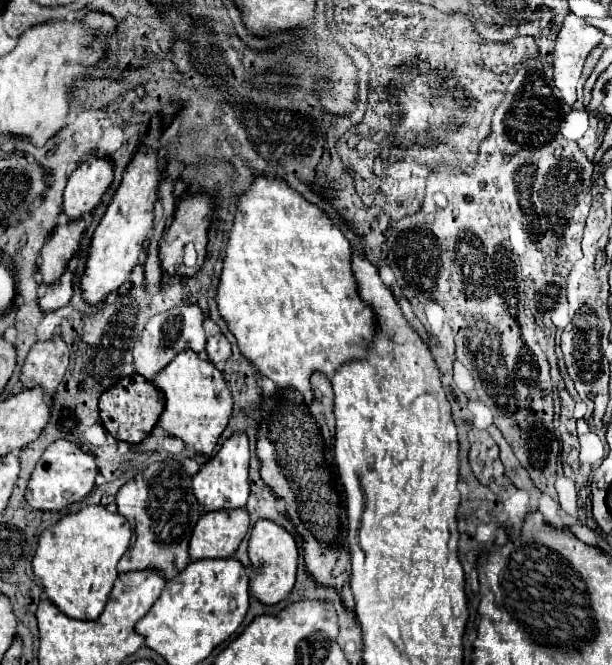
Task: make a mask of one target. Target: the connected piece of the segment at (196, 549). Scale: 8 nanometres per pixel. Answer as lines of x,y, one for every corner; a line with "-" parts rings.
246,508
204,512
194,526
190,540
190,558
228,558
246,536
250,514

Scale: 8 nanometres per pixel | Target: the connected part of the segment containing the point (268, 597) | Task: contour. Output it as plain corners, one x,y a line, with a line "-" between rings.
262,518
254,524
250,532
250,544
248,544
252,568
256,574
256,582
250,582
250,592
264,604
276,604
284,600
290,590
296,584
296,568
298,568
298,544
296,538
282,528
280,524

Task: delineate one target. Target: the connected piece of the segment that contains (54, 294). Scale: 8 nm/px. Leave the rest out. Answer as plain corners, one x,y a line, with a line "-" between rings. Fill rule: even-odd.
66,270
60,280
46,286
46,290
44,290
38,304
40,304
40,308
44,312
58,310
58,308
62,308
62,306
66,306
70,302
72,292
74,292
74,272

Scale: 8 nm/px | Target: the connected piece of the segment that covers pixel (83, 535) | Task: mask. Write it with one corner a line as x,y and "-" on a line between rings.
84,506
76,514
66,514
48,528
38,542
32,570
42,578
48,598
70,618
96,620
108,602
114,580
118,578
118,562
130,546
130,522
110,512
106,506

